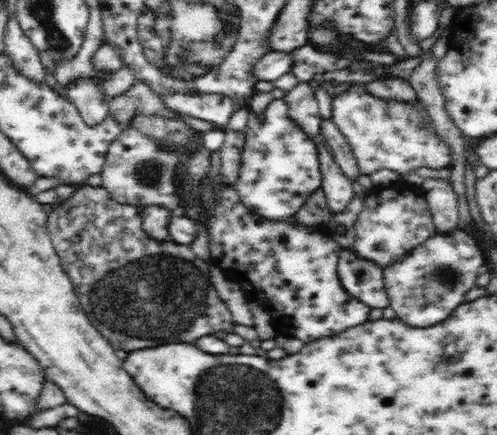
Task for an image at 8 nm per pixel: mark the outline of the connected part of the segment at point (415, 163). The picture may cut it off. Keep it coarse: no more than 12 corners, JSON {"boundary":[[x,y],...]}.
{"boundary":[[364,85],[334,94],[330,117],[359,173],[448,169],[450,148],[423,103]]}

